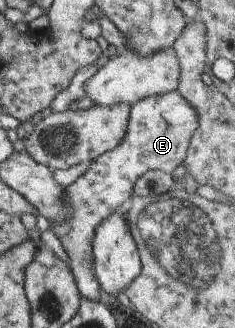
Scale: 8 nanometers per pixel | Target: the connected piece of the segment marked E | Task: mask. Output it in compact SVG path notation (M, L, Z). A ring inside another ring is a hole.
M176 90L153 95L130 105L123 139L109 151L89 161L89 169L77 177L71 185L63 188L63 203L69 209L69 219L61 223L49 223L49 231L55 235L65 251L80 297L99 301L99 285L93 276L93 255L91 241L97 225L122 209L132 195L133 183L145 171L156 170L173 173L181 164L193 131L197 129L197 112Z

